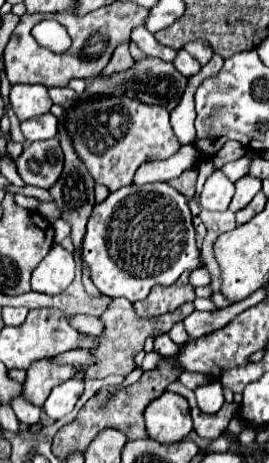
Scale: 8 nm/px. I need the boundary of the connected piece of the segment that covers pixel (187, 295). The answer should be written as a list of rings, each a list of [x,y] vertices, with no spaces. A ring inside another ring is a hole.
[[[184,274],[182,280],[178,280],[174,286],[168,288],[154,288],[146,300],[136,302],[134,310],[140,318],[154,318],[160,316],[164,312],[176,310],[178,306],[186,304],[186,302],[194,302],[196,294],[194,288],[188,286],[188,274]]]

